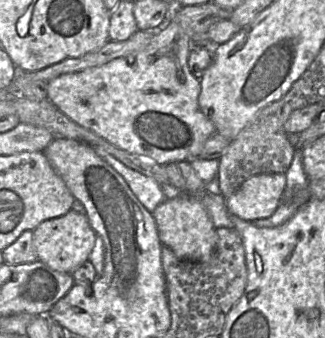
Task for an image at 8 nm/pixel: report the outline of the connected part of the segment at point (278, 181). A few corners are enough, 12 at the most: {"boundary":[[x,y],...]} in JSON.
{"boundary":[[285,173],[257,174],[226,198],[231,216],[268,218],[282,202]]}

